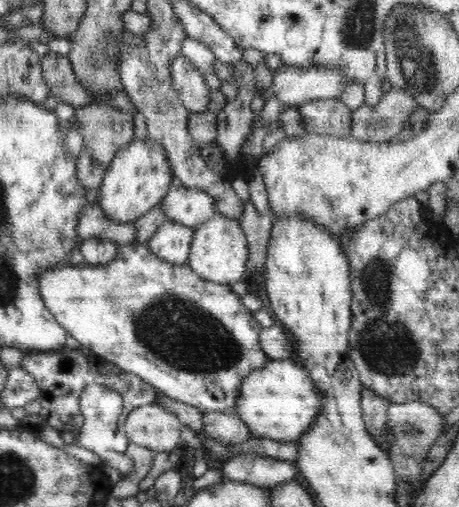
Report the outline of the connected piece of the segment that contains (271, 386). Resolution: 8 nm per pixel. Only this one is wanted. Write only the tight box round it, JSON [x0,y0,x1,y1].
[235,359,324,443]

